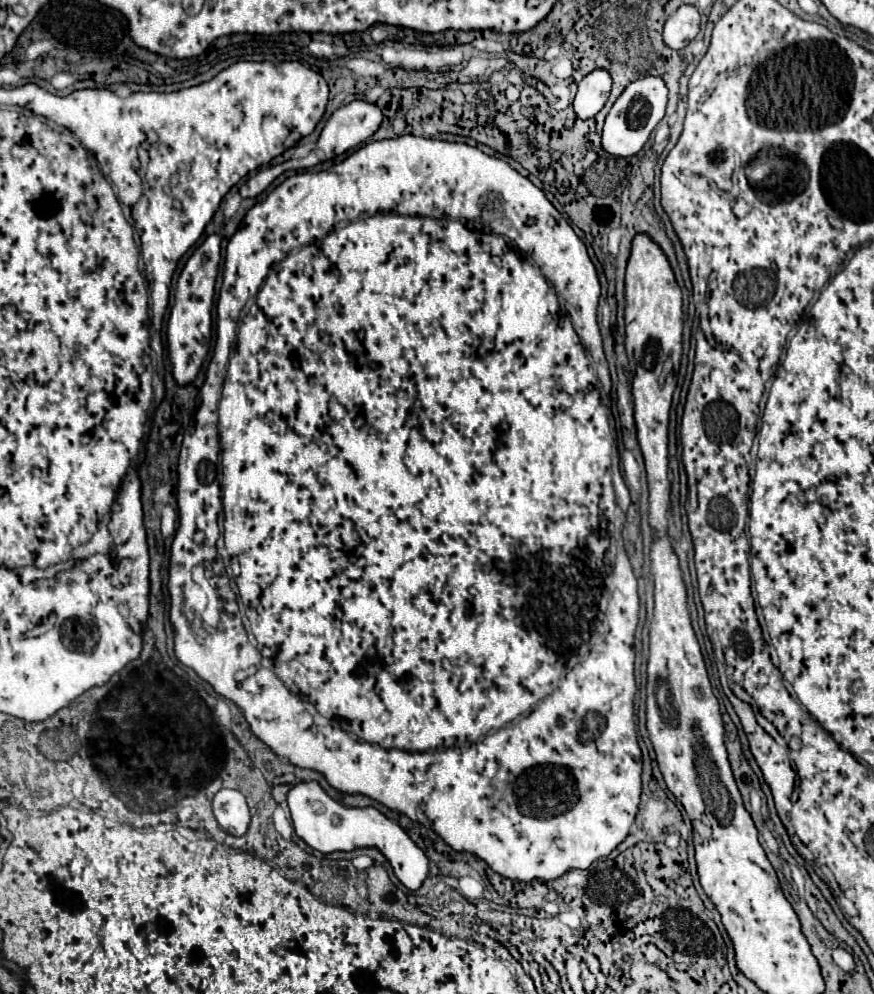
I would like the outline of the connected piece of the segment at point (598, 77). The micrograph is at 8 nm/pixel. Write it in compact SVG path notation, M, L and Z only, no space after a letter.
M593 70L579 82L577 96L573 100L573 110L581 120L593 118L607 102L611 90L611 76L607 70Z

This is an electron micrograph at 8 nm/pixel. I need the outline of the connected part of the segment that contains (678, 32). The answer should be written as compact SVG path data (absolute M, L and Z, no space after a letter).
M681 6L675 14L671 14L663 28L663 42L673 48L685 48L699 34L699 12L695 6Z

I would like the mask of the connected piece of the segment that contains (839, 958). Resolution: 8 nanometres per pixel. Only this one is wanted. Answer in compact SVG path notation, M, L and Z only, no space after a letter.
M839 950L837 956L835 956L835 962L837 962L837 966L839 966L841 970L845 970L845 972L851 972L851 970L855 968L853 956L851 956L847 950Z

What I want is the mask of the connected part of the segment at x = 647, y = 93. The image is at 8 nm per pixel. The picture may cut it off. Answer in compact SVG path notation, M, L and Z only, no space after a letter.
M647 76L631 82L631 86L627 86L627 90L617 98L617 102L613 104L613 108L605 118L601 136L603 150L619 158L635 156L649 140L653 128L665 116L665 106L667 106L667 86L659 76Z

